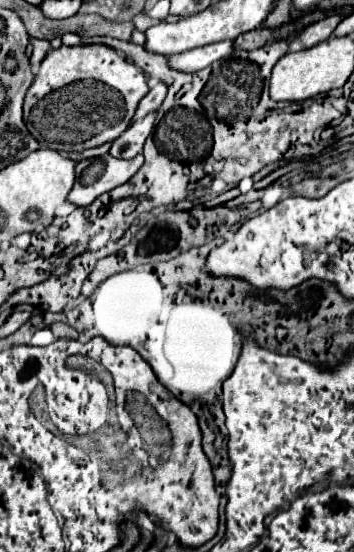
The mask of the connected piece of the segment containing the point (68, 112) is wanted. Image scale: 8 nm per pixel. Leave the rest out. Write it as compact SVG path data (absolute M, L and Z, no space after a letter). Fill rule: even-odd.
M89 44L89 46L61 46L51 50L51 54L41 62L39 74L31 84L25 96L25 124L33 138L41 144L41 148L49 148L55 152L73 152L101 146L105 142L121 136L131 124L133 112L137 110L139 100L149 92L147 76L121 52L117 54L109 46Z

